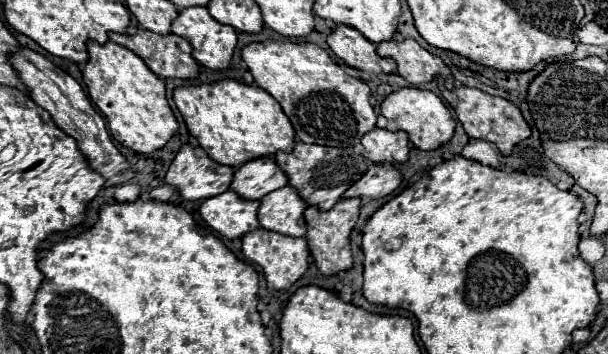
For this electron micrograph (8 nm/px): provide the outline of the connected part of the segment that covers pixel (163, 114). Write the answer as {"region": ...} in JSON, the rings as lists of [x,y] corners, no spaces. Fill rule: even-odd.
{"region":[[[88,41],[88,61],[82,69],[82,79],[88,87],[92,103],[108,121],[112,137],[138,153],[152,153],[166,145],[178,131],[178,121],[166,101],[164,79],[150,71],[150,67],[130,49],[106,41],[104,45]]]}

